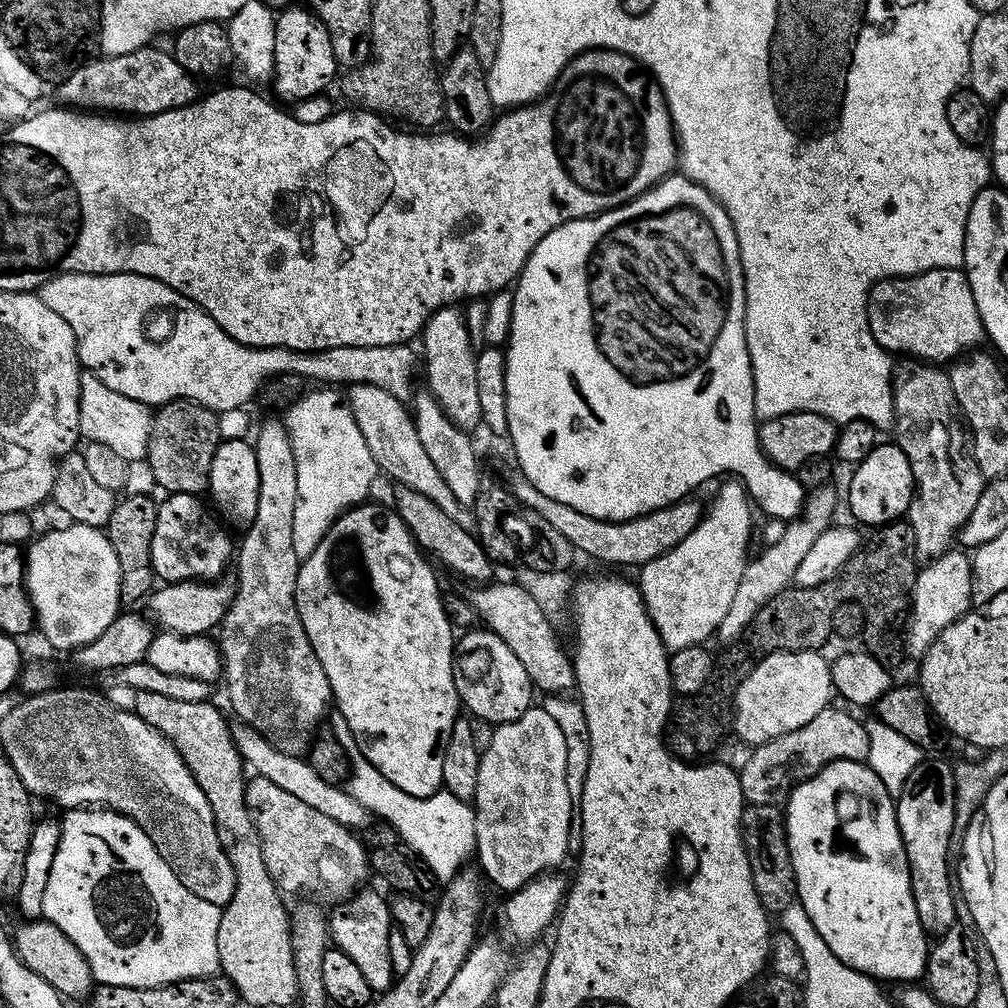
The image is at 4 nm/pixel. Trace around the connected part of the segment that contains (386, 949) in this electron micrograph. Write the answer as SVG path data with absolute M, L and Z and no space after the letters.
M360 890L351 898L345 899L339 905L340 909L330 916L330 940L337 948L341 948L346 958L352 959L358 965L358 970L370 982L373 993L387 992L394 983L392 976L392 936L394 940L394 925L392 910L387 899L383 900L376 892Z

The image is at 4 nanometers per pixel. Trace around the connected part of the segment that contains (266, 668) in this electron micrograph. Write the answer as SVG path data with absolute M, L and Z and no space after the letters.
M276 418L276 420L268 420L264 425L261 426L260 429L259 428L260 425L255 429L254 432L254 437L256 436L256 440L254 439L254 447L256 449L256 461L258 462L258 510L254 514L252 523L247 525L245 532L248 533L245 534L244 541L242 541L241 544L239 541L238 555L234 560L234 568L236 564L236 576L234 575L234 595L232 598L232 604L228 607L228 612L226 615L224 615L224 619L220 621L220 626L218 629L218 647L222 655L222 678L224 682L228 682L228 700L230 703L232 703L233 710L236 711L237 717L235 719L239 721L239 723L247 724L249 728L253 728L257 734L263 736L265 740L269 740L278 750L282 750L291 756L303 757L305 753L309 751L310 745L314 737L317 735L318 729L316 729L316 727L319 726L320 719L322 719L324 715L326 715L325 717L329 715L330 705L333 703L333 698L332 691L330 690L330 682L326 678L326 670L322 670L322 662L318 662L318 658L314 654L314 646L310 646L310 638L306 638L306 630L298 618L298 610L296 609L296 579L298 578L298 570L300 569L300 559L298 558L298 554L294 554L294 506L296 505L296 499L298 498L298 470L296 469L296 459L294 458L294 450L292 449L292 439L288 437L288 429L284 427L283 419Z

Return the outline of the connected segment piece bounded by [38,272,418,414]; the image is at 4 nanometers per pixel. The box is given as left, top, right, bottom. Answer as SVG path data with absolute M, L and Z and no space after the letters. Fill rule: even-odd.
M61 272L60 275L52 277L52 279L47 280L40 289L38 289L38 294L42 298L42 302L46 302L46 306L50 306L50 310L54 310L54 314L59 314L61 318L66 318L66 323L70 326L70 330L74 330L74 338L76 339L76 353L78 354L78 358L80 359L80 367L84 372L93 372L96 377L102 382L102 386L110 386L110 390L118 390L118 394L126 394L126 398L134 398L138 402L142 402L143 404L149 406L161 406L163 404L168 404L172 400L192 400L194 403L198 403L203 407L208 407L212 409L215 413L219 414L225 412L226 410L232 410L234 408L242 408L245 407L249 402L248 399L255 397L257 393L259 393L261 384L266 380L271 380L273 376L277 376L278 374L298 374L299 376L303 376L305 381L312 382L312 380L320 380L316 382L323 382L328 386L341 386L340 384L344 384L343 386L351 386L353 384L369 384L370 386L378 386L382 390L386 390L386 394L394 394L394 398L398 398L399 400L408 402L413 399L414 396L414 387L412 388L412 384L408 381L408 375L412 372L412 367L417 367L418 364L418 356L411 352L411 347L408 344L391 344L390 346L362 346L359 348L358 346L338 346L337 348L327 348L326 350L318 350L317 352L303 352L302 350L290 350L289 348L251 348L250 346L246 346L242 342L238 342L234 338L230 338L230 334L226 334L226 330L222 330L222 326L218 326L218 322L214 322L214 318L210 318L210 314L206 314L200 309L199 306L194 303L190 298L186 298L182 294L178 294L174 290L170 290L170 286L166 286L162 282L158 282L154 278L146 278L145 276L139 276L138 274L130 274L129 272L115 272L114 274L106 274L105 276L95 276L94 274L90 274L89 272ZM157 310L171 310L174 313L174 322L173 322L173 330L172 333L165 341L154 342L150 337L147 336L145 329L142 327L142 322L148 320L150 315Z

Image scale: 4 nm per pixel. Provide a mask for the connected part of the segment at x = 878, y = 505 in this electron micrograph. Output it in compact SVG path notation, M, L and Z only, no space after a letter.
M895 442L877 443L870 454L861 464L851 469L852 481L848 484L848 508L852 516L860 524L880 524L876 526L888 526L891 520L896 520L905 515L912 501L914 485L912 483L912 471L910 462L906 462L906 454Z

